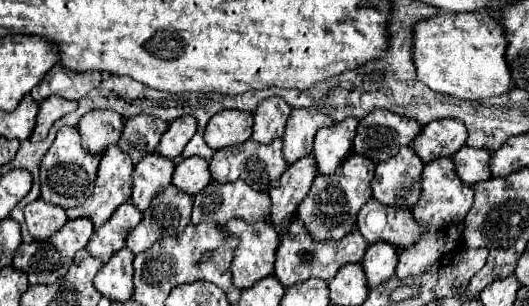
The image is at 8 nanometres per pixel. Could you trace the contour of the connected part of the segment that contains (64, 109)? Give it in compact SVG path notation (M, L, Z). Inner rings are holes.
M46 98L40 102L40 112L38 112L38 118L36 118L36 128L30 136L32 142L40 142L48 136L48 130L50 126L60 120L62 116L70 114L72 110L78 108L78 102L70 102L70 100L64 100L64 98Z

